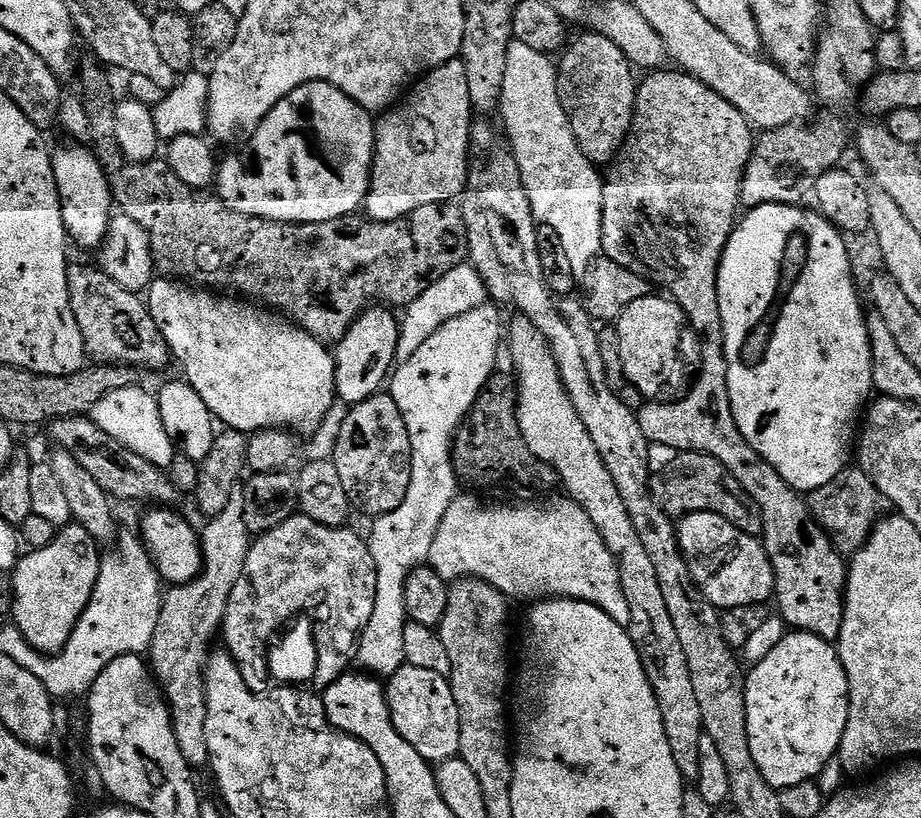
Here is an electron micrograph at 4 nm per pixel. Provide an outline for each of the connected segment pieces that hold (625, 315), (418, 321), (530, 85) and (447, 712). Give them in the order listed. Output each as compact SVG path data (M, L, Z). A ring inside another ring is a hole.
M649 294L630 302L615 321L616 342L626 370L626 378L645 398L656 398L676 368L680 356L680 335L686 329L686 317L676 301L664 294Z
M465 262L454 270L450 270L444 277L434 282L428 290L418 297L411 305L406 308L402 316L400 325L400 341L396 358L399 363L406 362L414 356L418 348L431 335L434 335L444 323L450 322L452 318L466 314L467 311L474 310L475 307L482 306L489 299L487 288L484 287L482 278L472 267L471 263Z
M509 44L498 116L504 119L503 131L518 162L537 225L544 227L545 224L560 239L569 270L584 278L602 256L605 181L601 173L600 176L596 173L599 172L597 165L582 154L574 138L558 94L557 71L551 55L530 50L525 44Z
M404 664L393 676L387 677L386 695L394 730L422 754L433 766L443 760L455 760L460 755L460 719L454 702L452 686L447 677L439 676L419 666Z

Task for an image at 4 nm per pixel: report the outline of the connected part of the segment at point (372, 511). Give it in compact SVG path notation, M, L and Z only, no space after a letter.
M379 392L367 399L366 402L353 405L340 426L332 461L338 474L342 477L342 487L350 498L353 509L357 513L365 512L369 518L377 518L390 514L402 506L406 498L411 480L411 442L400 408L393 400L391 393Z

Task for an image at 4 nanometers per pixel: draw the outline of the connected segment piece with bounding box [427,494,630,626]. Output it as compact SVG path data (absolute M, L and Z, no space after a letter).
M464 494L457 495L438 526L427 563L442 579L449 582L465 578L485 580L509 598L536 596L532 598L563 598L590 602L610 614L614 622L628 625L630 606L622 590L620 571L610 550L606 550L606 542L602 542L602 534L598 534L594 522L590 522L582 506L572 503L571 499L563 499L557 504L544 504L541 507L522 504L518 508L486 508L472 502Z

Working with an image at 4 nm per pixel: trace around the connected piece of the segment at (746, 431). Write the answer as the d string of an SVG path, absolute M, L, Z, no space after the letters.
M763 204L761 208L753 208L747 213L748 217L741 219L736 227L732 230L732 236L728 240L728 245L724 251L724 256L720 259L720 269L718 270L718 306L722 314L722 322L724 327L724 353L726 354L726 362L728 363L728 401L732 403L732 413L736 419L736 425L741 434L746 438L746 442L750 442L750 446L754 446L754 450L758 450L758 454L766 462L770 462L770 466L774 466L774 470L778 470L778 474L785 480L788 485L795 488L801 494L807 494L818 490L822 486L826 486L826 482L833 480L836 475L846 466L844 460L848 456L848 439L851 438L852 423L861 419L862 413L866 408L866 401L873 395L874 389L872 387L872 343L868 337L868 321L866 318L865 309L860 309L860 296L856 293L856 284L852 281L852 260L848 256L844 256L844 249L848 244L845 233L840 229L835 228L825 216L820 215L819 211L811 210L807 212L807 207L793 206L791 204Z

